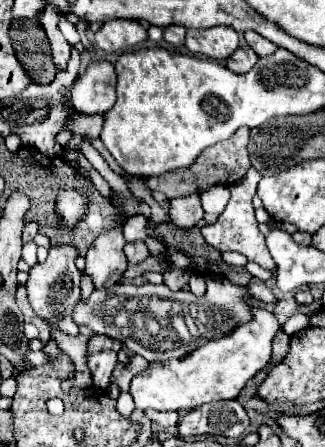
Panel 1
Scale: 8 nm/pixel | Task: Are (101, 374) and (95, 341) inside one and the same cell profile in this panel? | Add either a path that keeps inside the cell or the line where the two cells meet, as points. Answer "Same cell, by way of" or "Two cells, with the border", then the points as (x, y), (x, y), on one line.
Two cells, with the border (88, 351), (101, 352), (104, 350), (113, 350), (117, 353)

